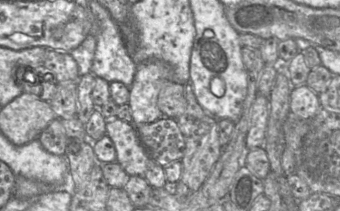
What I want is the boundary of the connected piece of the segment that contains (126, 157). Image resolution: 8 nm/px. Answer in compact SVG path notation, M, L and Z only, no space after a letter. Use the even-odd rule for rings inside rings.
M119 118L107 119L106 135L113 141L116 161L129 176L143 176L150 160L133 123Z

